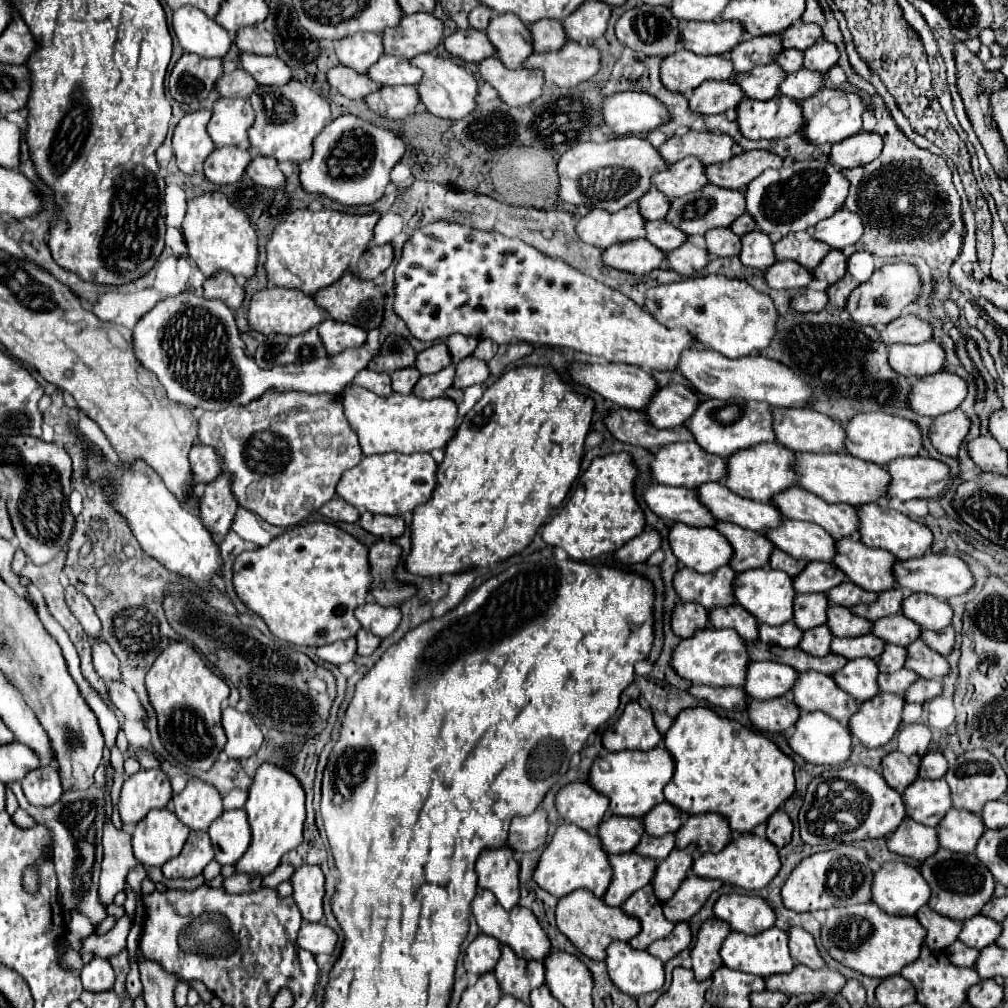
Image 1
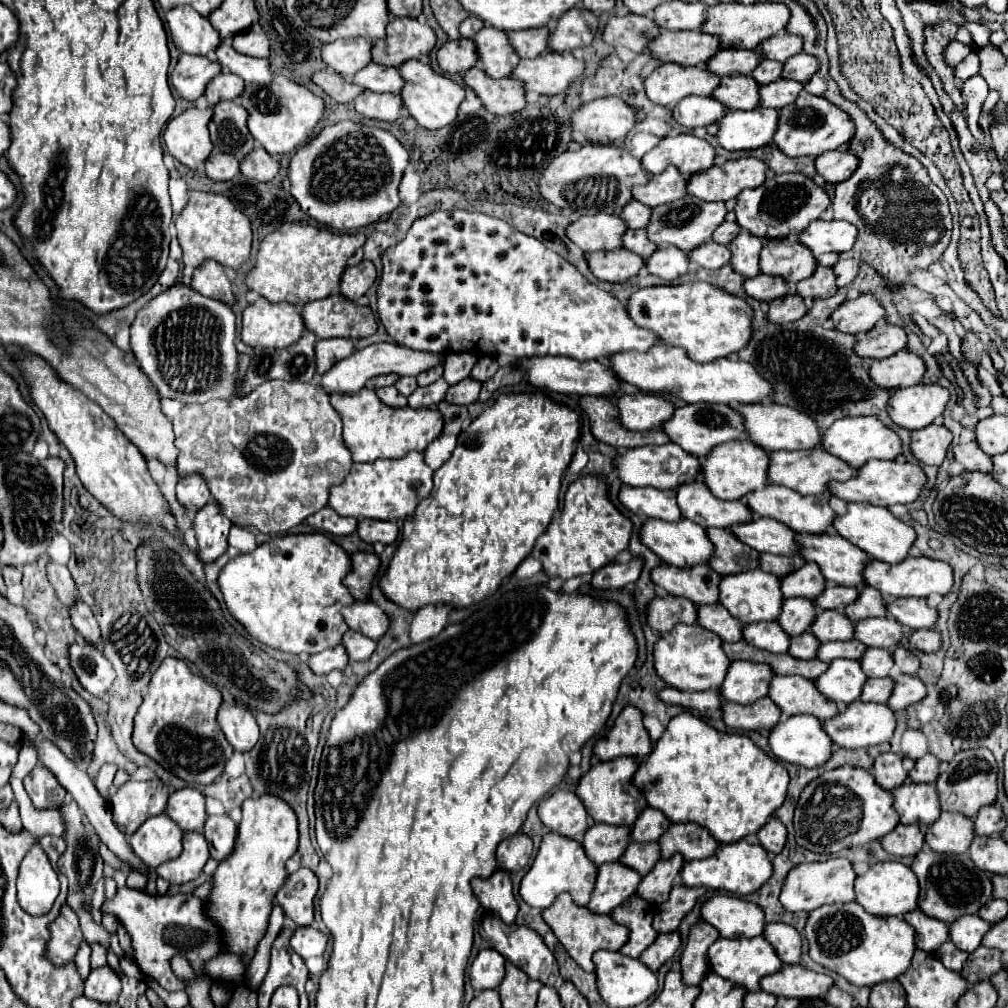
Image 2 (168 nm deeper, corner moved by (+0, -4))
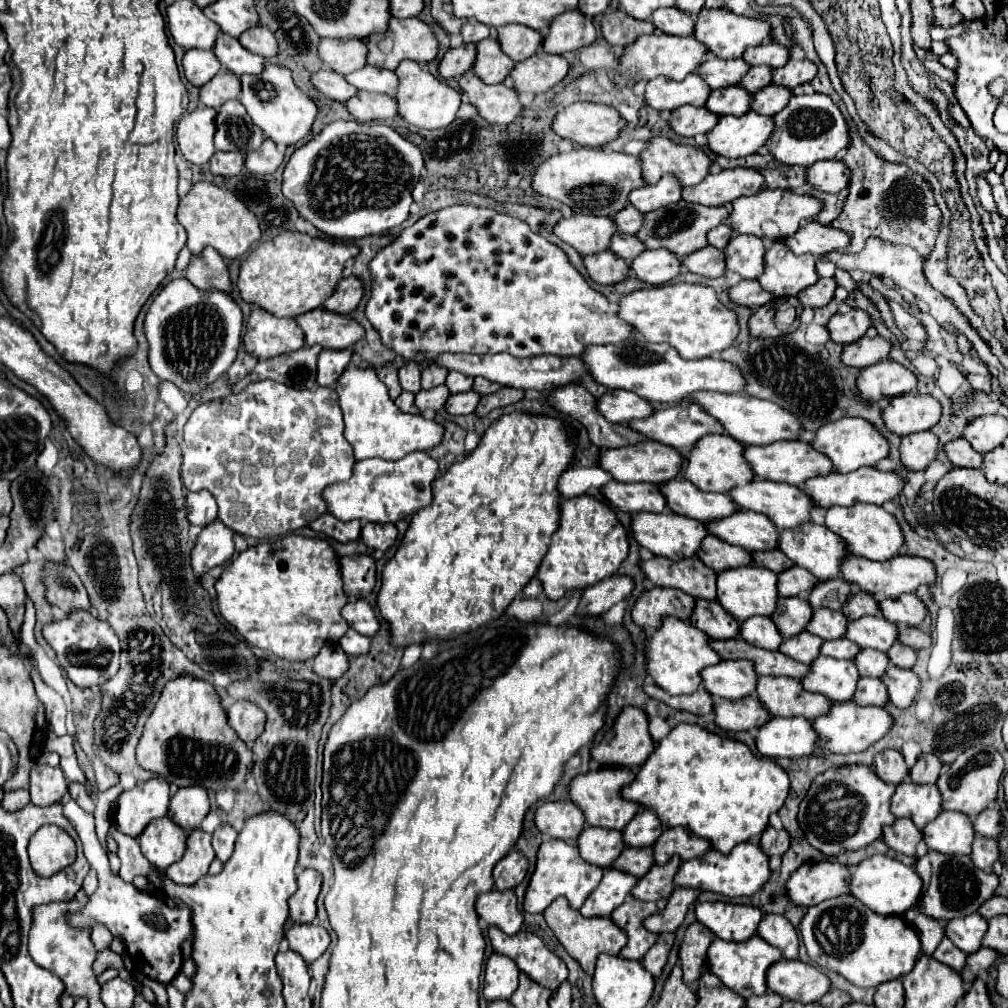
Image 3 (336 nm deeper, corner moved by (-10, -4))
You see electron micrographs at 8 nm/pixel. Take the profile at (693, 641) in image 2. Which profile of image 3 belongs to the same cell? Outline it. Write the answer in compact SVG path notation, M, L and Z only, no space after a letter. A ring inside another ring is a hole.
M663 617L661 619L661 627L651 631L645 639L645 671L647 675L653 677L655 685L663 687L663 691L671 693L671 695L685 695L691 691L697 691L701 687L701 669L719 663L721 657L709 647L709 637L703 635L703 631L699 631L697 627L689 625L687 621L675 619L675 617Z

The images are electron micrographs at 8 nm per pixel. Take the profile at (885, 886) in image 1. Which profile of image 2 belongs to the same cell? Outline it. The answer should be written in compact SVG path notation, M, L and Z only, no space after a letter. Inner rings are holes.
M885 861L885 863L875 863L869 867L869 871L861 877L855 879L855 895L857 903L865 907L871 915L905 915L913 909L917 909L917 899L919 899L919 883L917 877L909 867L897 861Z

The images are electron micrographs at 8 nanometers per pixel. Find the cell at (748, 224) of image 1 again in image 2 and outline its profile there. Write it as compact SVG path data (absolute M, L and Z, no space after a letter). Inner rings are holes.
M727 219L725 223L721 223L715 233L713 233L713 241L715 243L723 243L723 245L729 245L737 235L739 235L741 227L737 227L737 223L733 219Z

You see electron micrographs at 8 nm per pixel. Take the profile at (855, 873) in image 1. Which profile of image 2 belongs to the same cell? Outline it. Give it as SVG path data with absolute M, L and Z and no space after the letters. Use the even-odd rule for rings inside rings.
M827 859L827 861L817 861L817 863L801 863L789 871L783 889L781 889L781 903L787 911L791 913L811 913L813 909L821 905L831 905L831 903L849 903L855 899L853 883L857 879L857 873L851 865L849 859Z

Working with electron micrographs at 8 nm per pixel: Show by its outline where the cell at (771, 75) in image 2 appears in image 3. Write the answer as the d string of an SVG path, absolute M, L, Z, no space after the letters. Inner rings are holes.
M759 65L759 67L751 67L747 71L747 75L743 75L743 79L739 81L739 87L755 93L755 91L763 89L769 83L771 83L771 67Z

